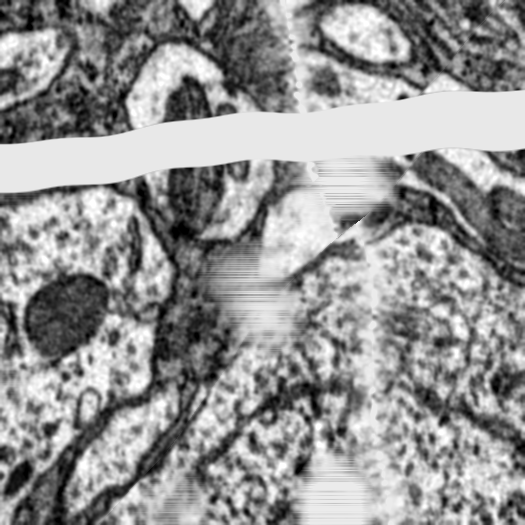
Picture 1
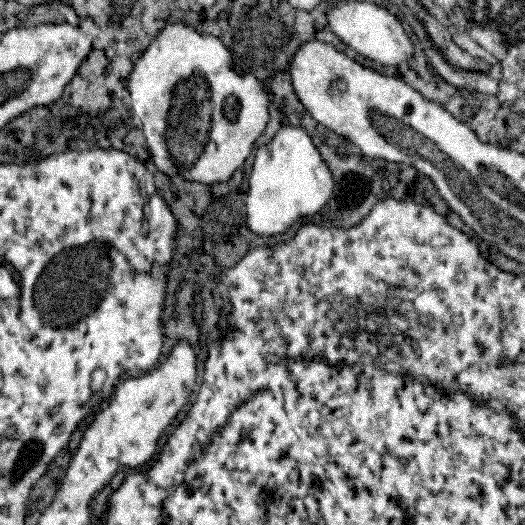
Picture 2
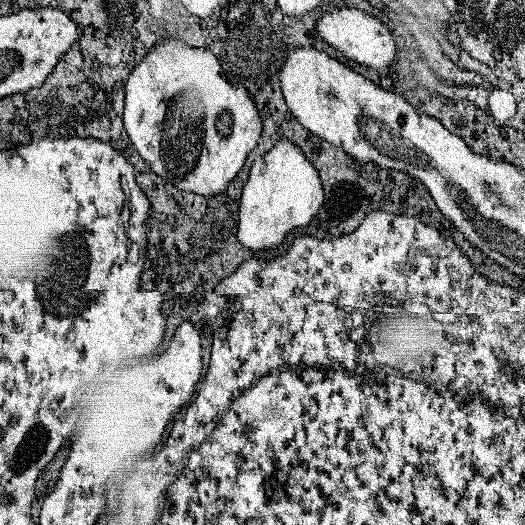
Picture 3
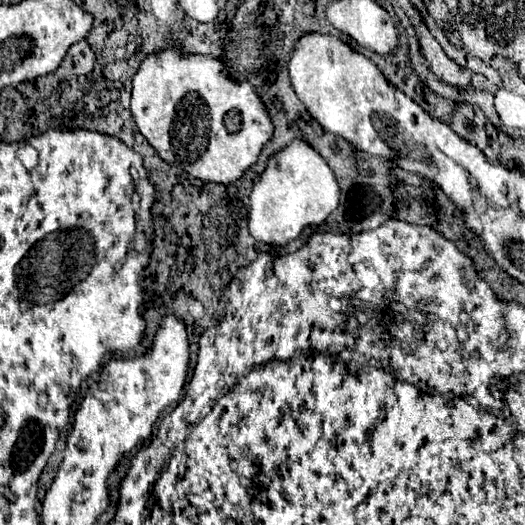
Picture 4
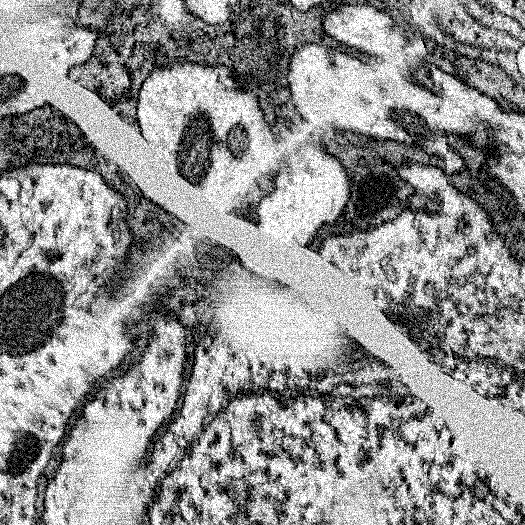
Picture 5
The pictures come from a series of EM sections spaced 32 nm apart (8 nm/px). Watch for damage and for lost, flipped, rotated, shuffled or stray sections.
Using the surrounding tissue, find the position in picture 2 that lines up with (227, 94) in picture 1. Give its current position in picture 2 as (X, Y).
(235, 80)

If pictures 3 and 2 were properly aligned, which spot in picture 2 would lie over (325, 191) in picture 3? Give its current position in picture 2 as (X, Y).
(330, 180)

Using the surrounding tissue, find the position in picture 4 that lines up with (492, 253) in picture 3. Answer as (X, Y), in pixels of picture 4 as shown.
(509, 270)

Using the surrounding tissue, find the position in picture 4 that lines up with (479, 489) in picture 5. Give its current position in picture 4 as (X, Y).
(486, 489)

